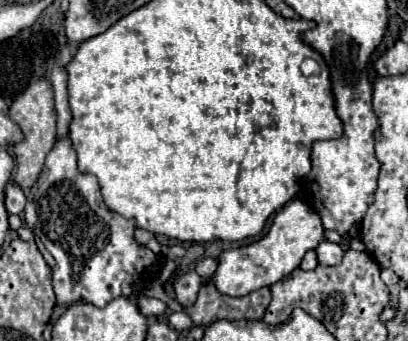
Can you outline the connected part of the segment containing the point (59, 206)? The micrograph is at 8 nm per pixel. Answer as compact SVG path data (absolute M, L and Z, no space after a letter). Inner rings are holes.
M70 139L56 141L54 149L46 157L46 165L36 181L36 185L28 193L26 201L26 225L34 231L36 243L44 245L44 253L50 259L46 263L52 269L52 287L56 293L58 305L74 305L76 301L88 301L90 305L104 307L116 297L132 297L132 287L142 279L154 277L154 265L160 263L160 257L150 249L142 247L134 241L134 221L124 219L122 215L110 211L100 195L100 187L96 177L82 175L76 167L76 151L72 149Z

